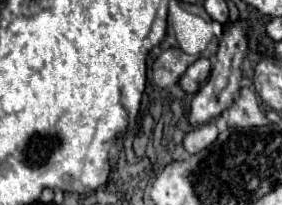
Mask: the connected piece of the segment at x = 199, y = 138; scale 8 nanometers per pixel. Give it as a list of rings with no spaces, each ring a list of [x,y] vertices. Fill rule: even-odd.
[[[209,122],[209,124],[203,124],[203,126],[195,128],[195,130],[191,130],[185,136],[183,146],[185,146],[185,150],[189,154],[197,154],[197,152],[205,150],[207,146],[211,146],[215,142],[215,138],[217,138],[217,128],[215,128],[213,122]]]

